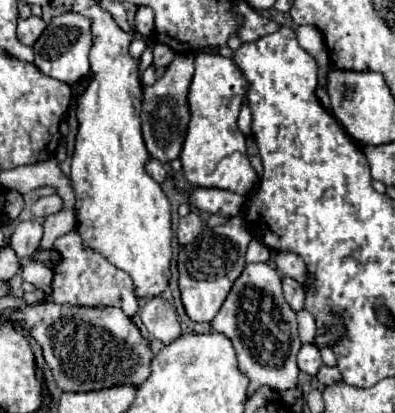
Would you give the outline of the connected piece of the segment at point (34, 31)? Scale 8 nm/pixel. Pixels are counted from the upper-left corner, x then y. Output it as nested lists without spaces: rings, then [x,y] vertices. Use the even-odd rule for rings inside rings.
[[[38,16],[18,20],[18,40],[26,46],[32,46],[38,40],[38,36],[44,32],[44,28],[46,28],[46,24]]]

